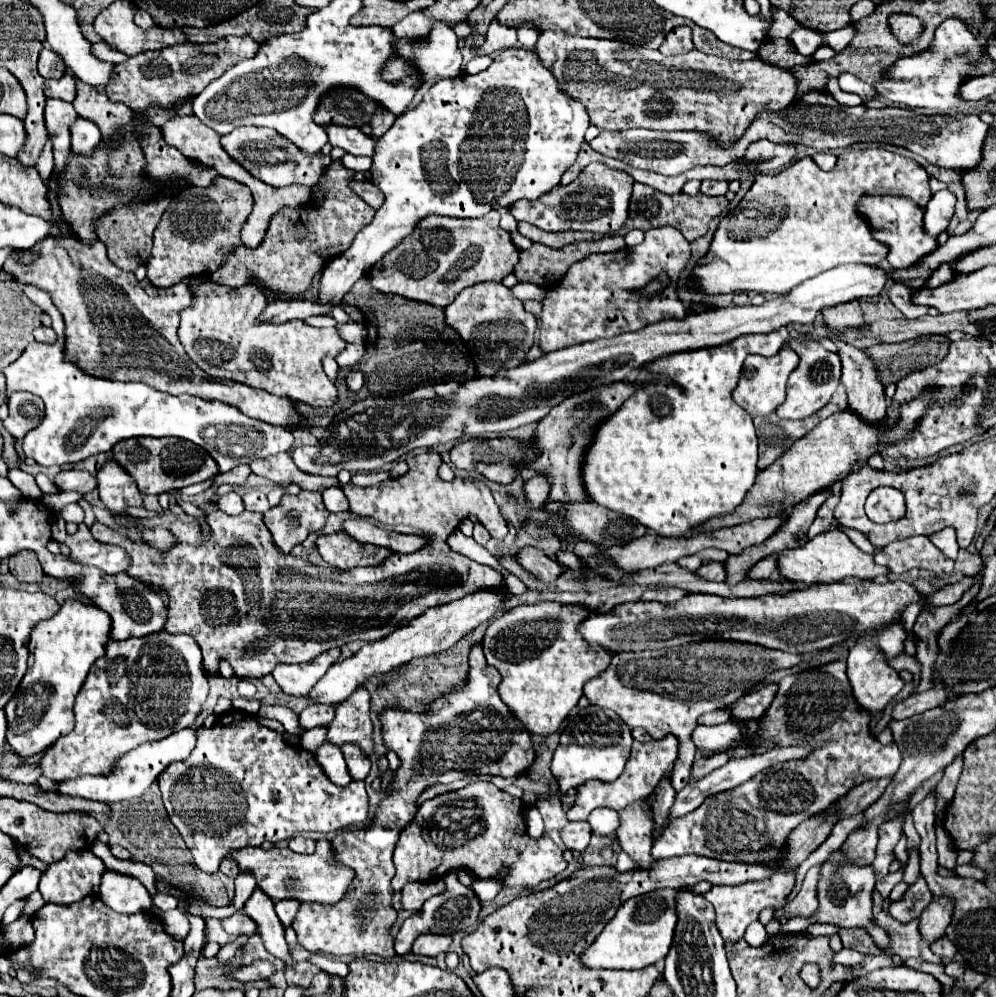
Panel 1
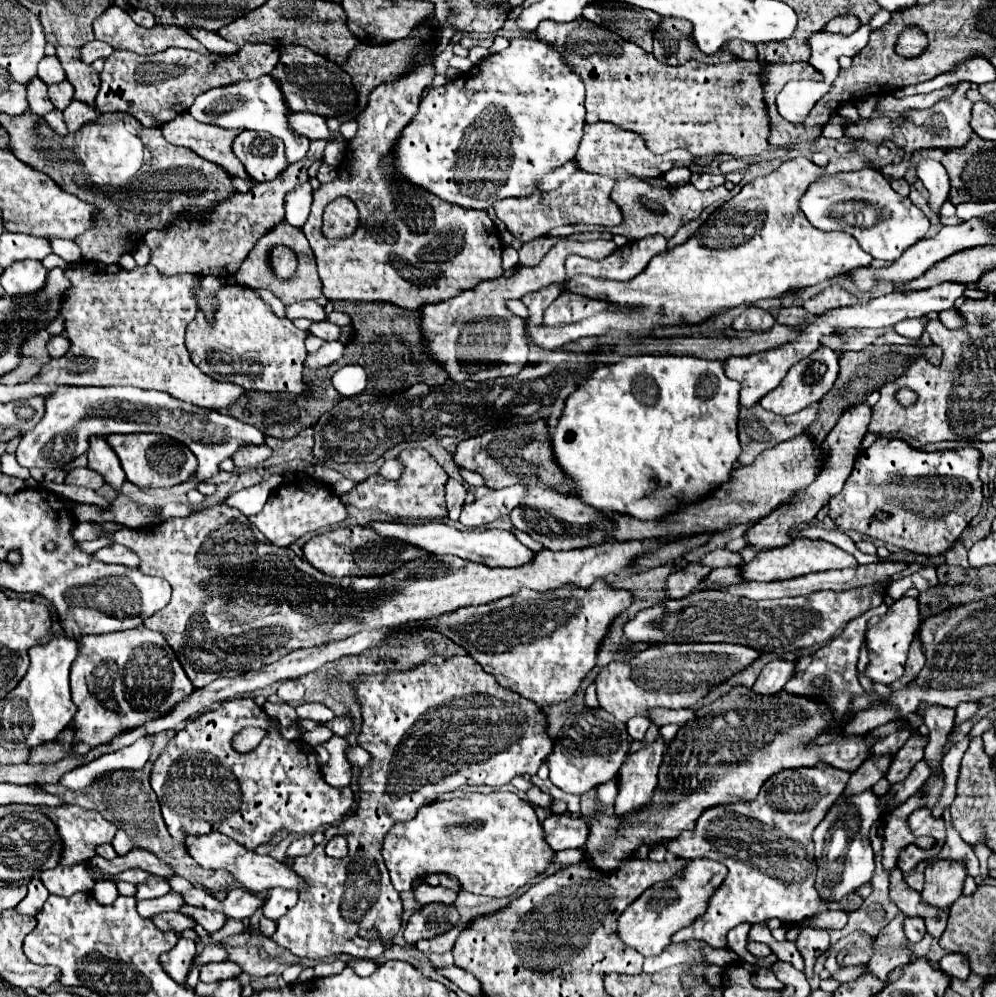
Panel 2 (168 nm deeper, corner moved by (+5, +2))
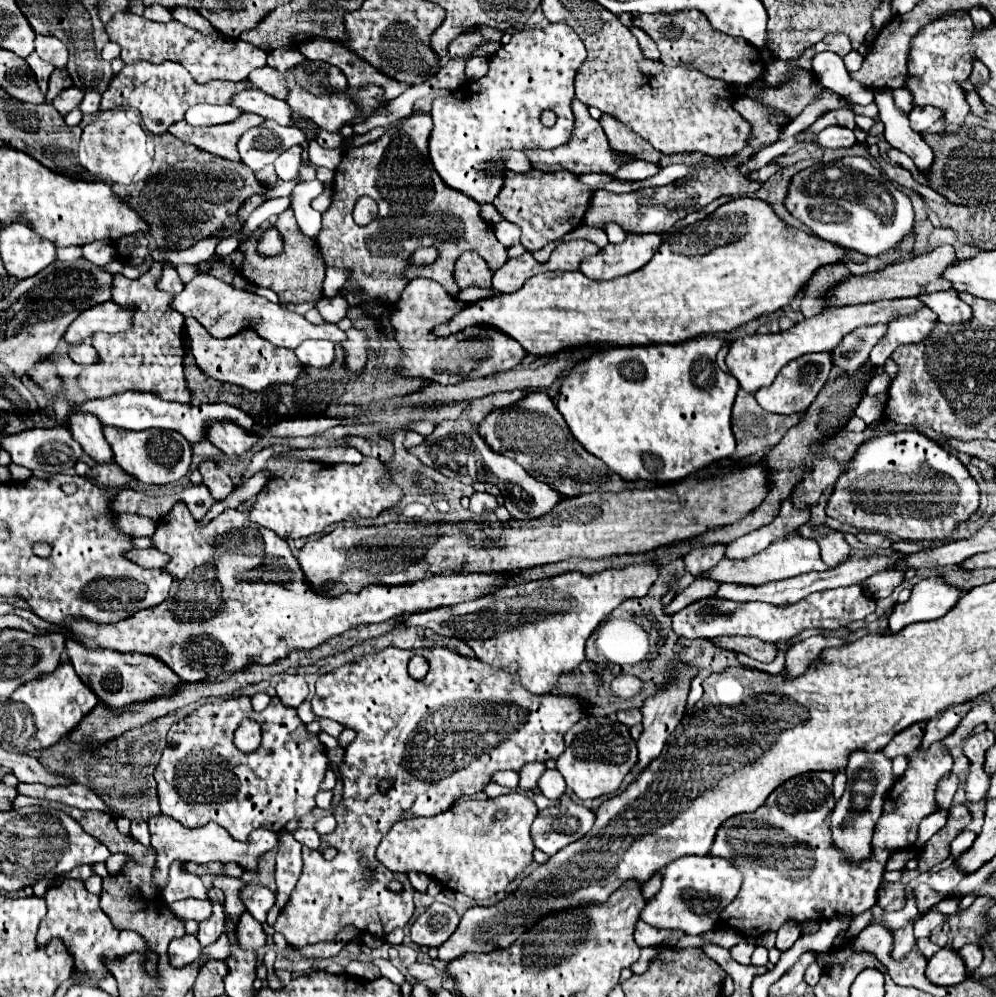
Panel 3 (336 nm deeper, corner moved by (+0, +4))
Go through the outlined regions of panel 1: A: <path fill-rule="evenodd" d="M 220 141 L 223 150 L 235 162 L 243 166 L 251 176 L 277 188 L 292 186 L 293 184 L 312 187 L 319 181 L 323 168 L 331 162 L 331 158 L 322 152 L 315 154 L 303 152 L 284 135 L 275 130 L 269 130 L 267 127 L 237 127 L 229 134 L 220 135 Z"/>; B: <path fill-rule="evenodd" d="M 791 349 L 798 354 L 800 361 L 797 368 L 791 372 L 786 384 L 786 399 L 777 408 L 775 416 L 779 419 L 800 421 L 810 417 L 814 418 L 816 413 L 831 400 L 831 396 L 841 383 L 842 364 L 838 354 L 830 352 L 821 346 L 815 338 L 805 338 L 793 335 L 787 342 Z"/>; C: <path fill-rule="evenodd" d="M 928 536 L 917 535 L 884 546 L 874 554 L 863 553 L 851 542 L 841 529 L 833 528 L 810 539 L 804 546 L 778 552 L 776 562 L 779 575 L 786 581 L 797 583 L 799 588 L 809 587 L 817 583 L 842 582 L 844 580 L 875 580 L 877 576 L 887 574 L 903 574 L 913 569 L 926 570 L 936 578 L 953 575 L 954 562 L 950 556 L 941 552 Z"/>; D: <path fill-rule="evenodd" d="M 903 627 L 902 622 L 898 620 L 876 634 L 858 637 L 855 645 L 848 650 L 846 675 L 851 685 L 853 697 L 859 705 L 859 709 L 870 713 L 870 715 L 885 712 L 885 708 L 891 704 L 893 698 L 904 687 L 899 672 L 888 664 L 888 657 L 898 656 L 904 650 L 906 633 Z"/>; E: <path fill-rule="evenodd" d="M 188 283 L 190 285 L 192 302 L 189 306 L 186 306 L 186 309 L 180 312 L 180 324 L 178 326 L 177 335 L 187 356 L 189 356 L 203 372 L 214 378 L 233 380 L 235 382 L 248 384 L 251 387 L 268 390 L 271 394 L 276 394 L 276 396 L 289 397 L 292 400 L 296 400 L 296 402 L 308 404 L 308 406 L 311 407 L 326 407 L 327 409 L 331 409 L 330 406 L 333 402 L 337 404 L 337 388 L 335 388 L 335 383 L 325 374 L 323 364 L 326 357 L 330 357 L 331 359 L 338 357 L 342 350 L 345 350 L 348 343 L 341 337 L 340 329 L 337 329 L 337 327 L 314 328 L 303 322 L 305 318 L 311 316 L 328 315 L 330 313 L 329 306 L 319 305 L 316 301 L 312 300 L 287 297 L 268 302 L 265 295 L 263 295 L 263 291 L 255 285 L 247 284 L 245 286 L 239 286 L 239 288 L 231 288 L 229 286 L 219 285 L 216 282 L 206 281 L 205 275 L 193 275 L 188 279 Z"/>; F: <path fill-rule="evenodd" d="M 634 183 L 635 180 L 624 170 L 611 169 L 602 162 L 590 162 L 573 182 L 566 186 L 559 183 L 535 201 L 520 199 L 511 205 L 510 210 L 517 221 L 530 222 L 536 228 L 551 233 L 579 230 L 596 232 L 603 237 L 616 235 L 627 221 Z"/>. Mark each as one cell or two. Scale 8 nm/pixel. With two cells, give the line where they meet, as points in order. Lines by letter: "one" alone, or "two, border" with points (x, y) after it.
A: one
B: one
C: two, border (874, 554), (873, 558), (892, 572)
D: one
E: two, border (268, 302), (257, 317), (260, 321), (284, 322), (293, 318), (302, 320)
F: one

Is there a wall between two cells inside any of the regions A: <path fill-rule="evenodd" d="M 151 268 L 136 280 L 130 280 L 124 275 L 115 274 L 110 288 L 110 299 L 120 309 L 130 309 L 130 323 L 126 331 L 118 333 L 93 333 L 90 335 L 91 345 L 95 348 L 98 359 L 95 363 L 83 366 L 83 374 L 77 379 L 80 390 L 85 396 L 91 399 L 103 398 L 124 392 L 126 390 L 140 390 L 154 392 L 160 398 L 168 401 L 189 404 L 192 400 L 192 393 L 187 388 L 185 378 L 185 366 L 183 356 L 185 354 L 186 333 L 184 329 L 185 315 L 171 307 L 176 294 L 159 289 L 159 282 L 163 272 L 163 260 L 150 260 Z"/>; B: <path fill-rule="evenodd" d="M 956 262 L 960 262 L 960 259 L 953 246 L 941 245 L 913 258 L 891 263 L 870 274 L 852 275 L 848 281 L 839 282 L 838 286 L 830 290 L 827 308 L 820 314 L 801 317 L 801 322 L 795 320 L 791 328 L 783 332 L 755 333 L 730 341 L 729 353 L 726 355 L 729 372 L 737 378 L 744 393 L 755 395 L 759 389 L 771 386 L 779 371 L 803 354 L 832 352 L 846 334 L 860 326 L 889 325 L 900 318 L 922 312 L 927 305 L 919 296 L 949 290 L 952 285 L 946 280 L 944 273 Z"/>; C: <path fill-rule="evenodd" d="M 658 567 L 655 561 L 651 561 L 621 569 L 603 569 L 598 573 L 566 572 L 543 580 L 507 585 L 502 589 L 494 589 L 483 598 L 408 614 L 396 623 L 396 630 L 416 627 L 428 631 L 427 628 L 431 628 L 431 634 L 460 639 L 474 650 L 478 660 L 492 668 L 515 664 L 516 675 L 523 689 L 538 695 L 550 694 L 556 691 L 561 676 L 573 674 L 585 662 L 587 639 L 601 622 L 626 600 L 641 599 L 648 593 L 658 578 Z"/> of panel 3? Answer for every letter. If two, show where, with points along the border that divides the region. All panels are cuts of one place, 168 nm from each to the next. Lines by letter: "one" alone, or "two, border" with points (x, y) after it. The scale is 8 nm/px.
A: one
B: two, border (918, 297), (883, 298), (865, 303), (829, 306), (827, 308)
C: one

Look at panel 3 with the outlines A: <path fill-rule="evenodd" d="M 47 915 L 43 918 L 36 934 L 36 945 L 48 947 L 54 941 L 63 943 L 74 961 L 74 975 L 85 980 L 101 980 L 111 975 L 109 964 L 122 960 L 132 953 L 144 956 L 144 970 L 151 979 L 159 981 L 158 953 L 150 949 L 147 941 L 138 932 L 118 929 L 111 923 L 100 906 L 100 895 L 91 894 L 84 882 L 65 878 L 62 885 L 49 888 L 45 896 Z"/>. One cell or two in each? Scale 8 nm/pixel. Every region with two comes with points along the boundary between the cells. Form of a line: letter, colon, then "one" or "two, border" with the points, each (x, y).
A: one

